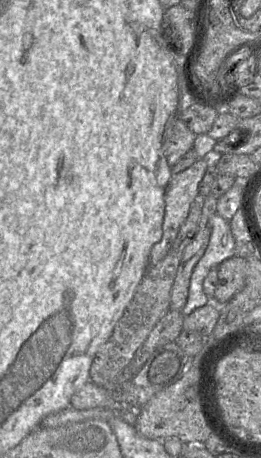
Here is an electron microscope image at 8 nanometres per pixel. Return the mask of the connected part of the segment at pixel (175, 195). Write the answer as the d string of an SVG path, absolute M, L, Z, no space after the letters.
M211 158L198 159L191 167L172 175L165 192L165 214L162 238L150 252L149 266L156 265L169 252L190 207L198 196L199 184L211 164Z

